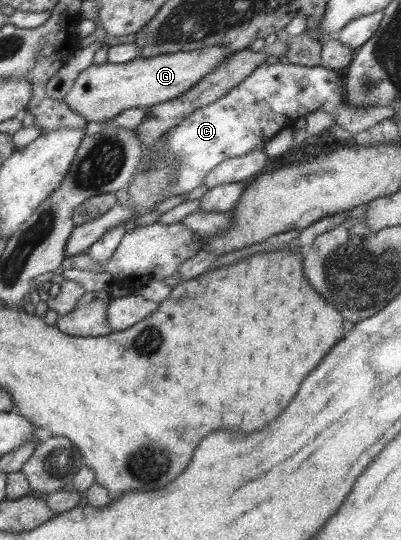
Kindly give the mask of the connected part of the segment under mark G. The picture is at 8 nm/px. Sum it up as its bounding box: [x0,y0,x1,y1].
[62,43,231,123]

